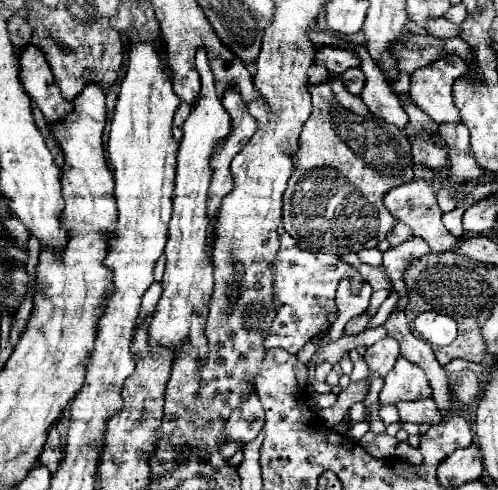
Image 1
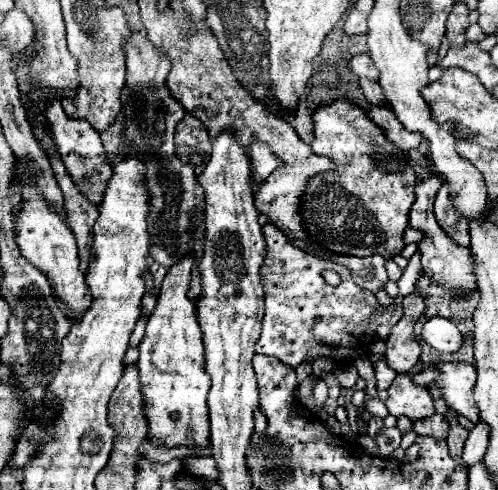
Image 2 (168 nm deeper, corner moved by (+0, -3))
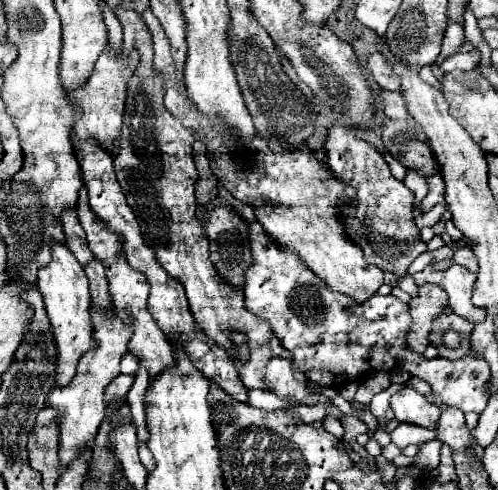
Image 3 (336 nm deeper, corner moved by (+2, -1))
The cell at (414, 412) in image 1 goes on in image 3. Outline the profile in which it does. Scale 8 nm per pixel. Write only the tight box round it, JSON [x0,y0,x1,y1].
[436,408,482,458]

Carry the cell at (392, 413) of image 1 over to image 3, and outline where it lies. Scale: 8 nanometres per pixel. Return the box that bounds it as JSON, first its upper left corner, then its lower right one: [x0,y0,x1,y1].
[390,424,436,448]

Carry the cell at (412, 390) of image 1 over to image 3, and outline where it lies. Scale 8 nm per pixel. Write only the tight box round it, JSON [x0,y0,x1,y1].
[390,386,440,428]

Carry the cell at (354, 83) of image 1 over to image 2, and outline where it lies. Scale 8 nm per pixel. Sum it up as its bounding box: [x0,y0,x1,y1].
[360,78,386,104]

